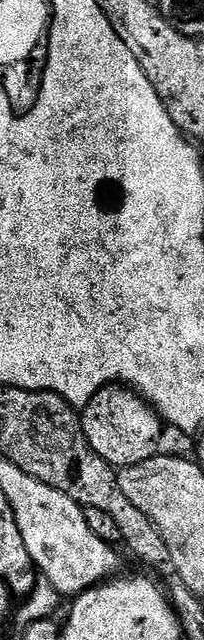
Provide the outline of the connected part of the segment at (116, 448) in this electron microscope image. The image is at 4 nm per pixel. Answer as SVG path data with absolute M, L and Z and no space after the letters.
M126 385L102 387L89 405L82 408L81 418L89 445L111 467L122 469L129 465L141 465L141 461L149 461L160 454L159 442L163 439L165 424L155 408L138 391Z

